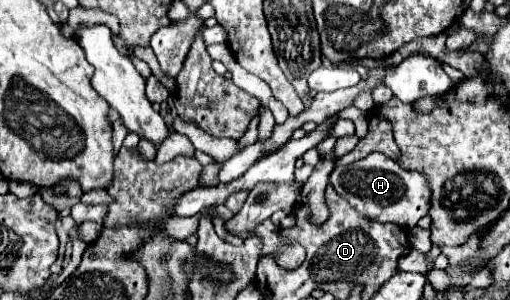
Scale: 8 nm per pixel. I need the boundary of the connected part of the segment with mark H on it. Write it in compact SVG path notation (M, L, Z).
M371 153L369 157L351 165L335 167L331 171L329 183L337 195L343 197L353 209L381 223L395 223L403 229L413 229L417 221L429 213L431 191L427 179L421 173L411 173L399 167L383 153Z

